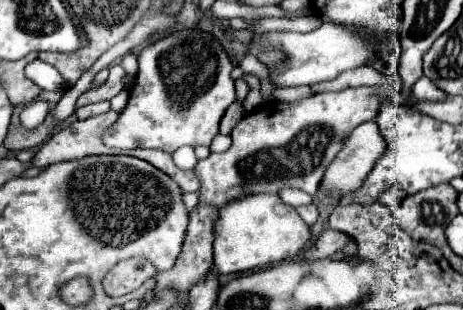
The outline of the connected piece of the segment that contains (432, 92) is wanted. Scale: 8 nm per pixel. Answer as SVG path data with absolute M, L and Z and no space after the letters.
M420 77L414 85L412 85L412 93L418 97L418 99L444 99L446 95L442 95L438 91L438 87L434 87L434 83L430 83L430 79L426 77Z

